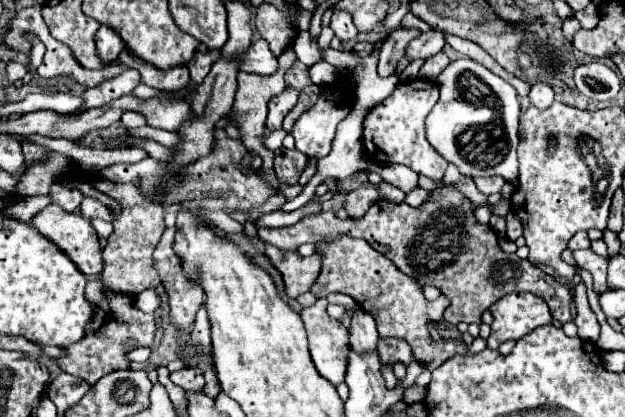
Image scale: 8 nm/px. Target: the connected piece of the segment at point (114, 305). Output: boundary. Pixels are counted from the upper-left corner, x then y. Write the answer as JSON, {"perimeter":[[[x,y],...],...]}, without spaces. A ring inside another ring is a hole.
{"perimeter":[[[90,280],[86,284],[86,300],[90,302],[94,314],[92,314],[90,322],[86,324],[84,338],[80,342],[68,346],[66,354],[62,358],[58,358],[56,362],[64,372],[68,372],[76,378],[82,378],[84,382],[94,386],[102,376],[106,376],[114,370],[130,368],[128,352],[132,348],[126,346],[128,340],[136,342],[134,348],[152,346],[154,336],[156,336],[156,316],[146,314],[136,306],[136,294],[110,290],[102,284],[102,280]]]}

